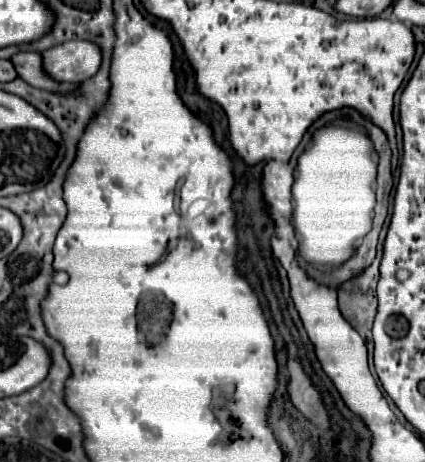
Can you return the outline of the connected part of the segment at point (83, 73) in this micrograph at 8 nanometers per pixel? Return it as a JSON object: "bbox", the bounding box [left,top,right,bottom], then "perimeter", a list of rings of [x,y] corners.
{"bbox":[41,41,101,83],"perimeter":[[[65,41],[41,53],[43,71],[57,83],[81,83],[93,77],[101,63],[101,51],[89,41]]]}

